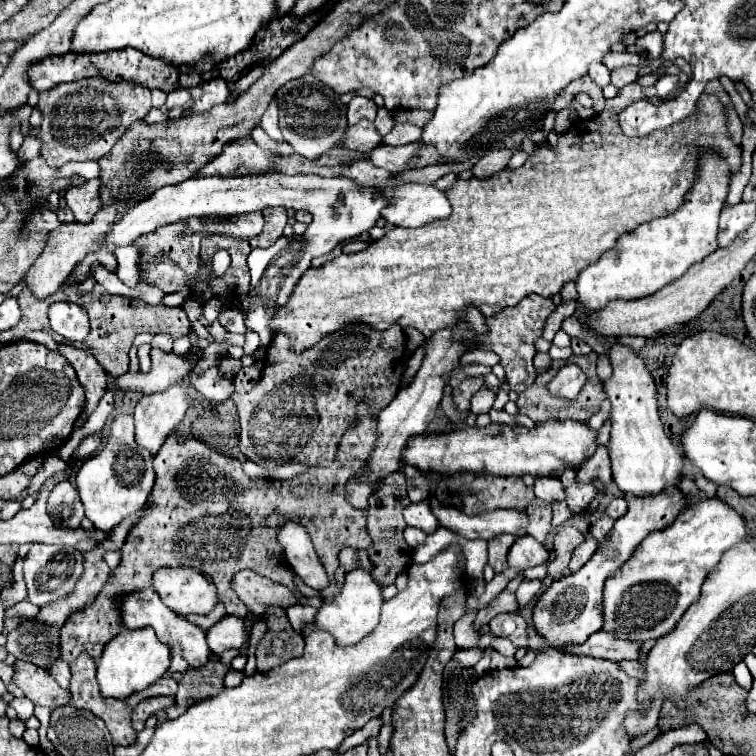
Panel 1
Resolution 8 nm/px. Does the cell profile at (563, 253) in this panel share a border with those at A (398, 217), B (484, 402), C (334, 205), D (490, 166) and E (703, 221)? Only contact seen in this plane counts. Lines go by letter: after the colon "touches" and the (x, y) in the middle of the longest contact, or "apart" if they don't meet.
A: touches (434, 219)
B: apart
C: touches (278, 307)
D: touches (488, 175)
E: touches (664, 215)

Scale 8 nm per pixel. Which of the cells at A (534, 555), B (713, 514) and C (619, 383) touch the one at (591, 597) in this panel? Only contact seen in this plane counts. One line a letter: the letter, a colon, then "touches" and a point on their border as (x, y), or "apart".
A: apart
B: touches (627, 560)
C: touches (652, 494)

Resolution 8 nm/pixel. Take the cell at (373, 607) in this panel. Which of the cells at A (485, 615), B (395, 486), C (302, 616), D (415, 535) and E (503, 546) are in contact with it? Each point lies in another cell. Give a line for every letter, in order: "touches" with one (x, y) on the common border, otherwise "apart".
A: apart
B: touches (370, 572)
C: touches (311, 624)
D: apart
E: apart

